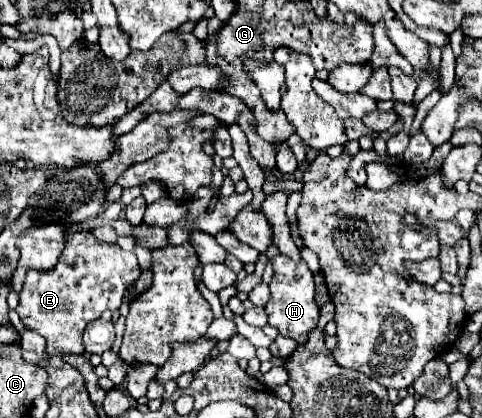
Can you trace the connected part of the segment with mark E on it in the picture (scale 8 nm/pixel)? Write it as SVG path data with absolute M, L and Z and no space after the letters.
M70 231L68 239L66 239L66 247L58 259L58 263L48 269L48 271L28 271L26 281L22 285L20 291L20 303L16 307L22 323L26 329L42 335L48 343L48 353L50 355L58 355L58 353L74 353L74 355L82 355L84 347L82 347L82 333L86 329L86 325L90 321L96 321L106 309L114 311L120 307L122 303L122 295L126 291L126 287L130 283L134 283L142 269L138 265L136 255L132 253L132 267L128 257L124 257L128 251L120 249L118 245L110 245L110 243L102 243L98 241L92 233L88 231Z

